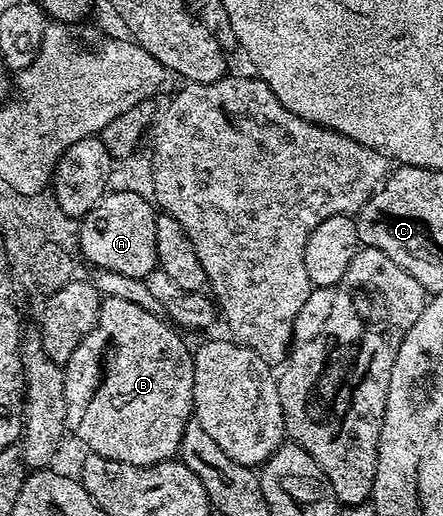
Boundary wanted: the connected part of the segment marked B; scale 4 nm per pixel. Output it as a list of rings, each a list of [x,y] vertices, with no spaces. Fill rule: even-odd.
[[[103,297],[98,323],[80,340],[80,348],[72,352],[61,371],[69,433],[81,440],[89,453],[133,466],[155,466],[178,454],[184,428],[194,413],[194,355],[181,336],[166,318],[144,312],[140,304]]]

